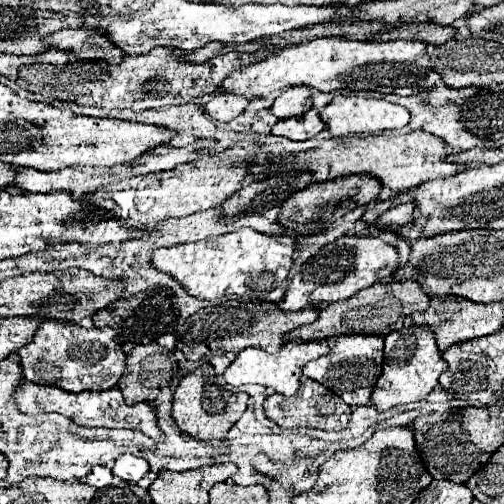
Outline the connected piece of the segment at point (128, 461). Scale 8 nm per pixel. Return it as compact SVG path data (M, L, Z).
M122 454L112 466L112 474L126 482L138 482L144 474L148 474L148 462L132 454Z

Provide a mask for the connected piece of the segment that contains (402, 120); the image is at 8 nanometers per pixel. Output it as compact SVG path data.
M334 96L334 100L320 108L320 118L324 120L326 128L332 136L344 138L350 134L380 134L382 130L398 130L410 122L410 112L398 104L386 102L382 98L368 98L368 96Z

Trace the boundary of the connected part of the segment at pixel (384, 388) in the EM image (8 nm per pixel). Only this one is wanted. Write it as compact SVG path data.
M404 326L384 338L384 364L382 376L378 378L370 402L376 406L378 412L386 412L398 406L406 406L410 402L426 400L426 396L438 384L440 374L446 370L446 362L434 342L434 336L426 326Z

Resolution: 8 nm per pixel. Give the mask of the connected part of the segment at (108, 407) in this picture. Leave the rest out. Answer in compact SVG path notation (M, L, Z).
M20 382L16 392L14 392L14 402L18 404L18 410L22 414L42 414L42 412L60 412L64 416L68 416L72 422L76 422L78 426L102 426L102 428L132 428L132 430L140 430L142 434L146 434L148 438L154 440L162 440L162 432L156 426L156 414L154 408L148 402L140 402L134 406L126 406L126 402L122 400L122 394L118 388L110 388L106 392L66 392L62 388L56 386L40 386L34 382Z

